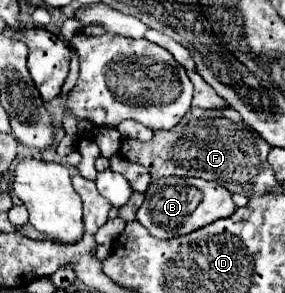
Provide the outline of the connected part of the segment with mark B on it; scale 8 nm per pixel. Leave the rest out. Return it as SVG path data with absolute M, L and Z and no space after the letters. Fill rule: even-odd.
M164 177L152 181L144 195L146 199L136 211L136 221L144 225L158 239L188 235L200 227L206 227L208 223L226 219L236 211L230 191L224 189L222 185L216 185L216 181L204 181L204 179L182 181L180 177Z

